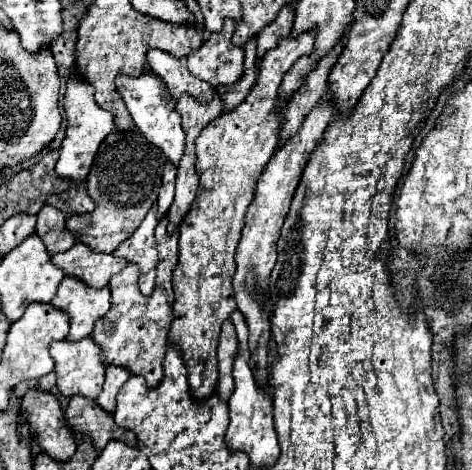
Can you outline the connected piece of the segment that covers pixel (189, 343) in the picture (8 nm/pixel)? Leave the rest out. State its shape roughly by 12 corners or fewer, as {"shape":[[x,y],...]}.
{"shape":[[316,31],[280,39],[250,95],[196,139],[168,341],[194,399],[216,347],[254,179],[278,145],[284,73]]}

